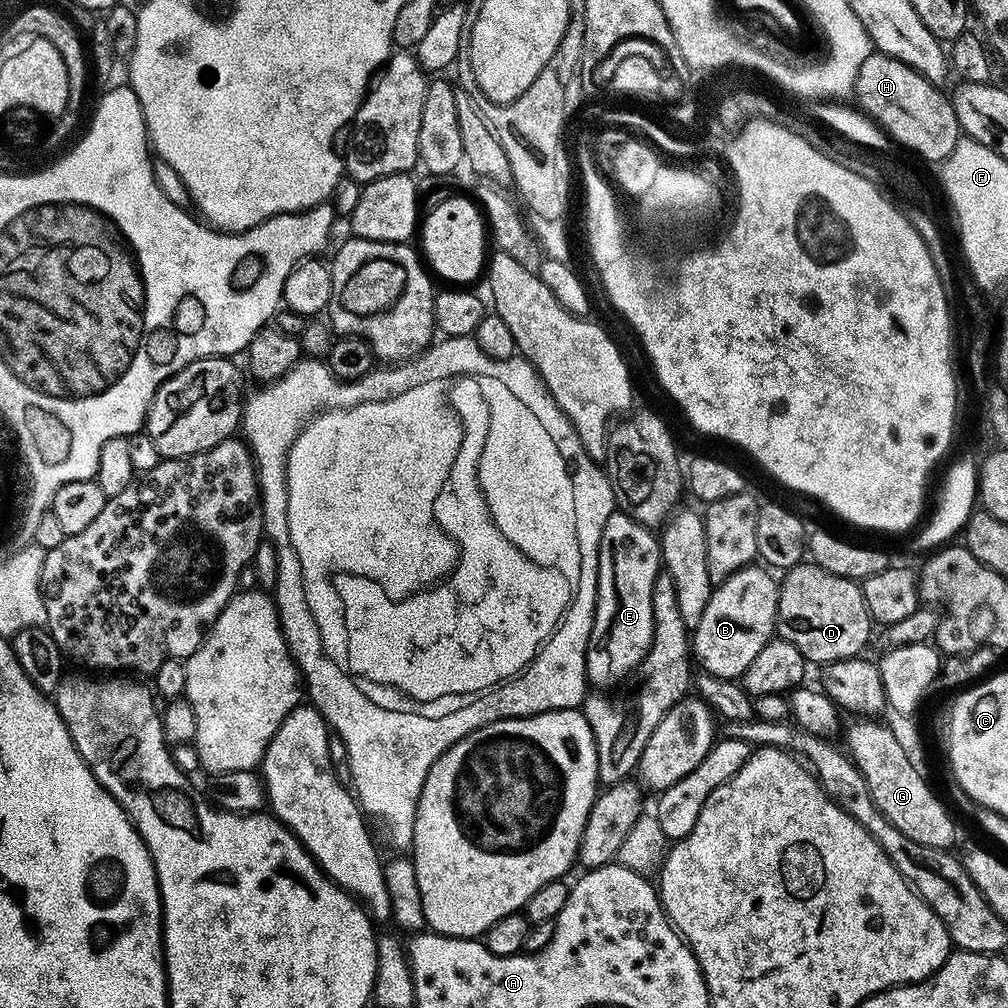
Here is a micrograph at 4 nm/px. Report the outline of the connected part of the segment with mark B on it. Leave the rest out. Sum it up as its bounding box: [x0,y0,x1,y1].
[694,566,780,681]

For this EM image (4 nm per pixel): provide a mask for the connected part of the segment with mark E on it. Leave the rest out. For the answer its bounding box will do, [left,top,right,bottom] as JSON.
[588,510,662,689]

